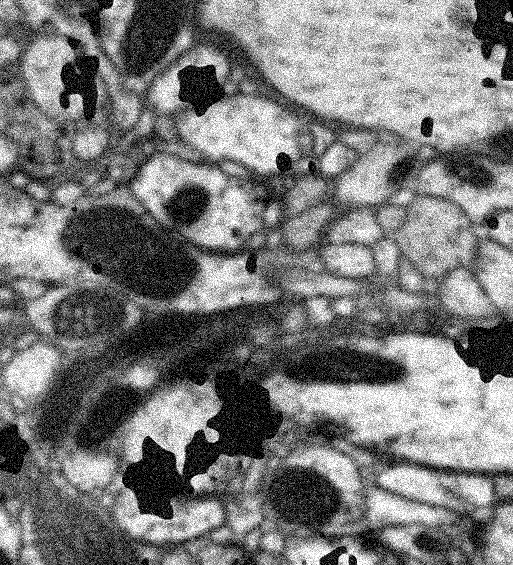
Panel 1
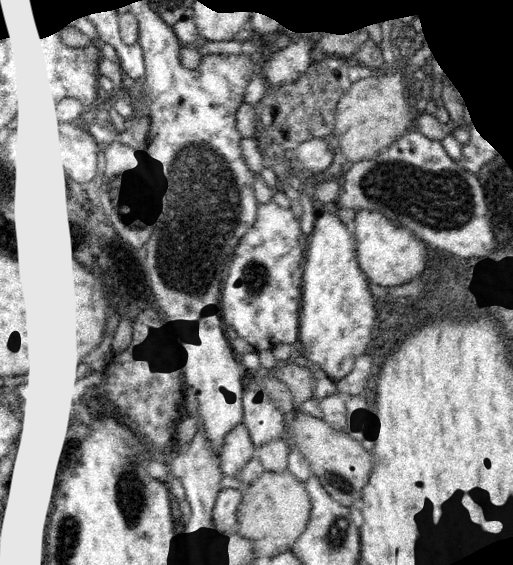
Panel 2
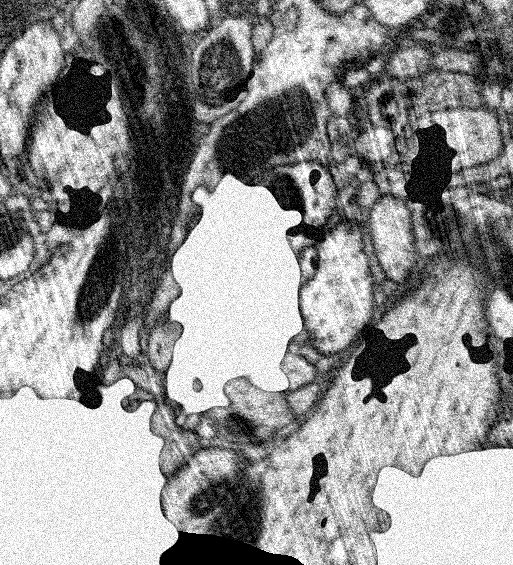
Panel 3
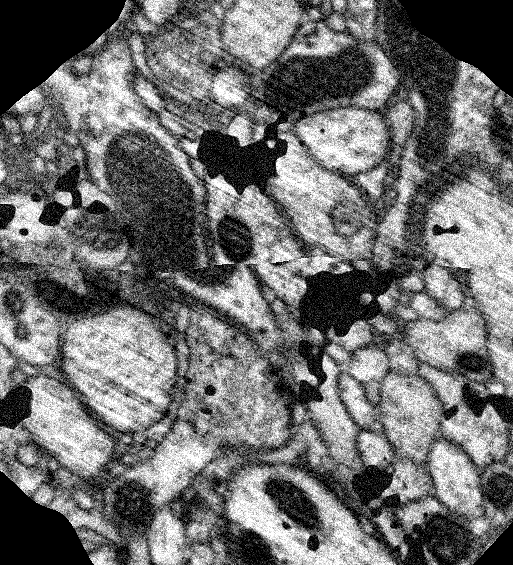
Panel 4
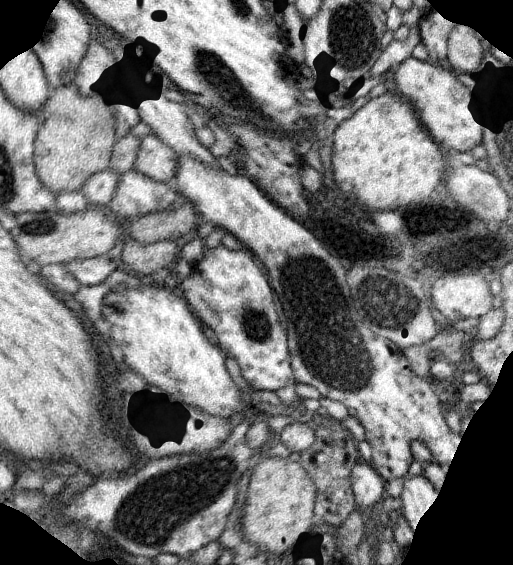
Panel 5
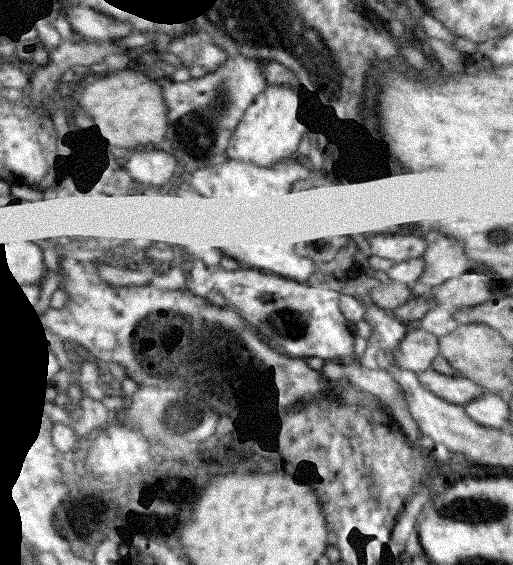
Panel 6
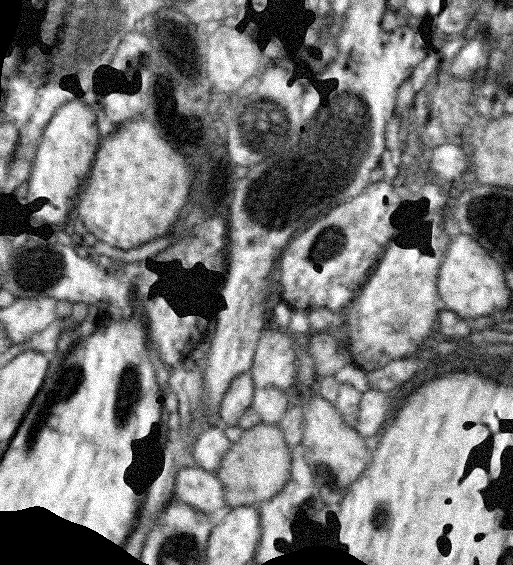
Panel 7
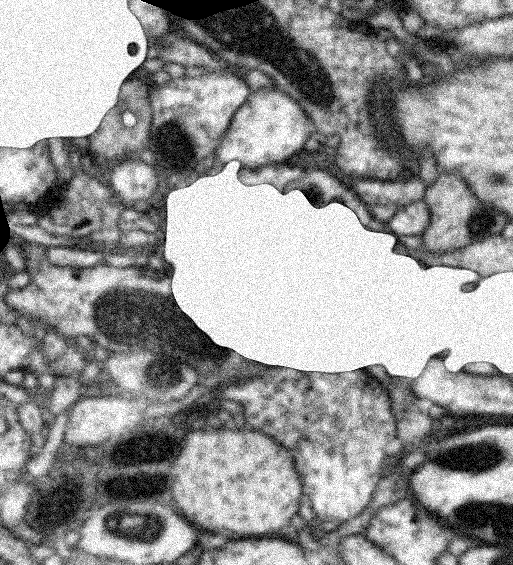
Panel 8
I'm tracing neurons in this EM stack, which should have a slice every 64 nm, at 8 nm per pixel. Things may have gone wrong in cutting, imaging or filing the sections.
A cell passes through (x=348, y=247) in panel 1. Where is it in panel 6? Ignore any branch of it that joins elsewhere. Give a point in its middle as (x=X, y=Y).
(x=460, y=392)

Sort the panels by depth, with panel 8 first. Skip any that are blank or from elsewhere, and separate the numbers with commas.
8, 6, 4, 7, 2, 5, 1, 3

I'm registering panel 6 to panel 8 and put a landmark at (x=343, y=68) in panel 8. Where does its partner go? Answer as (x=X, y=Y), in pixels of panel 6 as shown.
(x=353, y=54)

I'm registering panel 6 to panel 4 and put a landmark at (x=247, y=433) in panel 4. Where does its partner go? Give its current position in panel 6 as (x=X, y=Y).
(x=391, y=486)

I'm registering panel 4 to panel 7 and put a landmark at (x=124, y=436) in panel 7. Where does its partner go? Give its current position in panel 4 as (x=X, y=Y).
(x=321, y=521)

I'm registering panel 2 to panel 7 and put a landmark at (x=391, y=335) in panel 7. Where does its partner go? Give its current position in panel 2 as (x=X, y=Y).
(x=347, y=338)

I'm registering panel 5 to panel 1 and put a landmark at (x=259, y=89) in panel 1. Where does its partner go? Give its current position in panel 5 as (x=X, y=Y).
(x=128, y=369)

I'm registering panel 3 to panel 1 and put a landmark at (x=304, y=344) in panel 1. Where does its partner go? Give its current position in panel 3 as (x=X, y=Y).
(x=119, y=276)

